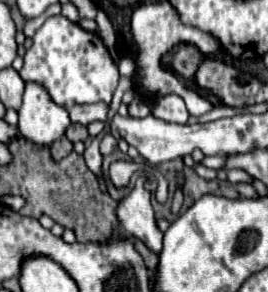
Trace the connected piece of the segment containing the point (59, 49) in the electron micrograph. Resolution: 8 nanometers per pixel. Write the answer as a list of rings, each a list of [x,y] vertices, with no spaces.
[[[51,16],[33,36],[33,46],[25,52],[25,64],[19,72],[25,82],[39,82],[47,88],[53,102],[71,108],[75,104],[111,102],[119,82],[117,64],[111,60],[103,40],[83,30],[65,16]]]

